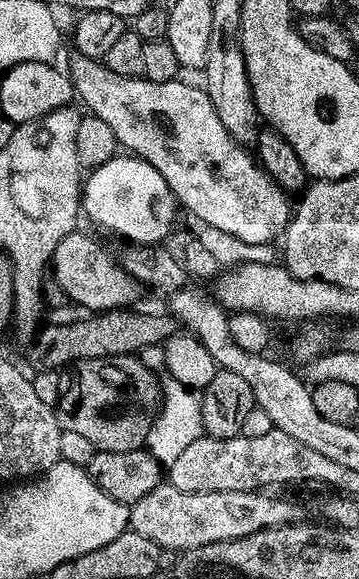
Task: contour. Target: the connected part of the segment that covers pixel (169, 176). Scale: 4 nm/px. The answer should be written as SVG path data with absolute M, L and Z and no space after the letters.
M75 54L72 59L69 77L78 101L83 101L90 113L109 124L124 151L153 164L153 168L165 176L165 184L169 184L182 209L184 206L197 221L247 246L263 246L282 235L293 213L293 202L287 199L288 191L259 165L256 155L244 143L237 142L225 124L221 124L213 109L213 100L209 100L202 85L190 86L182 80L154 83L145 77L117 76L117 72L102 60L80 54Z

